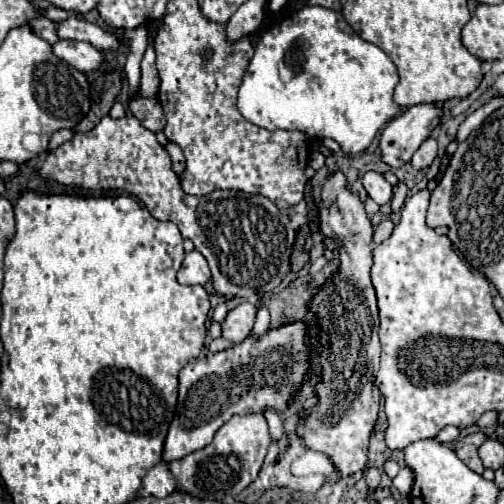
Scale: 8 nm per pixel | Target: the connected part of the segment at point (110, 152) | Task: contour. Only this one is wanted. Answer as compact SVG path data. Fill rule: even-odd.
M103 116L101 122L91 132L75 134L69 142L49 152L47 160L39 168L39 176L55 184L61 184L69 190L85 190L85 192L117 190L121 194L135 196L149 210L153 218L175 222L181 236L189 238L195 244L195 250L201 252L209 262L213 276L211 278L213 290L219 296L251 298L251 296L271 294L291 270L291 252L295 246L297 232L293 230L291 224L287 224L289 218L281 214L281 210L271 200L259 194L245 194L237 190L215 190L207 196L185 194L181 190L177 172L171 168L171 158L167 150L155 140L155 134L151 130L141 126L141 122L135 116L123 116L119 120Z

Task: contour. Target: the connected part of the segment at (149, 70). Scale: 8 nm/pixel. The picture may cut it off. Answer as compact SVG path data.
M151 42L141 62L141 96L155 96L159 90L159 76L157 76L155 60L157 60L155 44Z

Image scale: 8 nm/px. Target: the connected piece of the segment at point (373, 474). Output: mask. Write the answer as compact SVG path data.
M369 468L365 472L365 482L367 482L367 486L369 486L371 492L381 484L381 476L383 476L383 472L379 468Z

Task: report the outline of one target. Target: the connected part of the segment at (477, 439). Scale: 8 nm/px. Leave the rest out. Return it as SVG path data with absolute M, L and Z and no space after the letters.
M471 432L471 434L465 434L461 436L457 442L455 442L455 452L457 456L477 474L483 474L483 464L481 464L481 458L477 456L477 448L487 440L487 436L483 432Z

